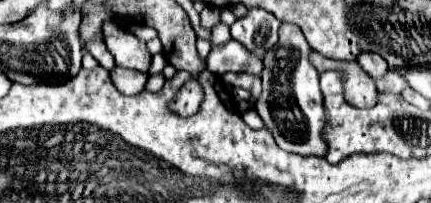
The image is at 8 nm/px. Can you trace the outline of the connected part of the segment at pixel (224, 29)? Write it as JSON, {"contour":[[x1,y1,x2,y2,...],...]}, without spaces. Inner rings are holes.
{"contour":[[218,22,218,24,212,28,212,46,224,44,228,38,230,38,230,28,228,28,228,24]]}

